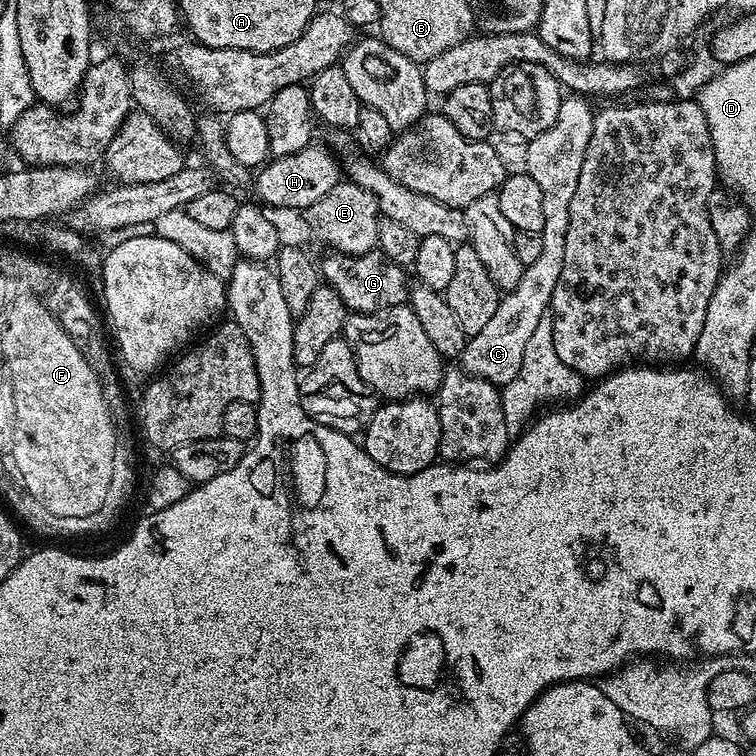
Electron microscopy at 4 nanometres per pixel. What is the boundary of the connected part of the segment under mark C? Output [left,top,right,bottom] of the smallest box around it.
[458,95,594,386]

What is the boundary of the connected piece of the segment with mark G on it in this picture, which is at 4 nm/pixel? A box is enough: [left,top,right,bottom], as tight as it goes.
[318,250,409,313]

